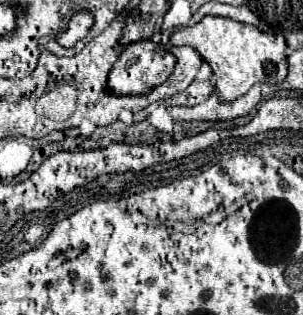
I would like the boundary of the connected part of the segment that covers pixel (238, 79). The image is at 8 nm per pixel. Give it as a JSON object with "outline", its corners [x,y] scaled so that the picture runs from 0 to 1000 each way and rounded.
{"outline":[[[670,54],[637,86],[604,86],[564,105],[564,143],[630,143],[703,219],[716,251],[716,302],[723,321],[776,321],[809,302],[842,263],[914,270],[947,244],[947,175],[941,175],[941,124],[934,111],[868,105],[822,73],[789,73],[749,54]]]}

